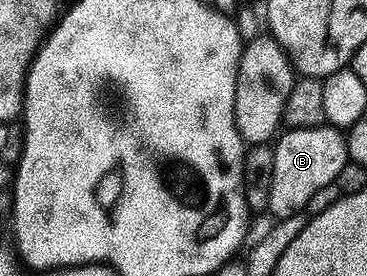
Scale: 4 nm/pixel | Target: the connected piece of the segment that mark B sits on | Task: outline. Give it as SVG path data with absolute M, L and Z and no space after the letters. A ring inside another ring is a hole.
M330 124L300 130L284 129L273 149L273 188L269 192L267 210L275 213L276 219L306 211L313 195L325 188L325 184L329 184L329 180L333 180L349 161L344 131Z

